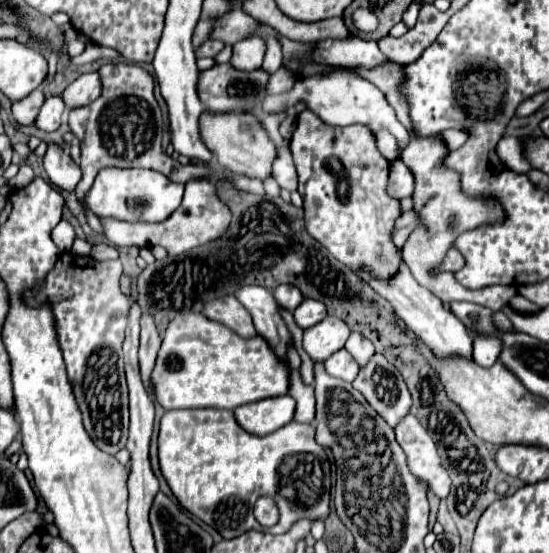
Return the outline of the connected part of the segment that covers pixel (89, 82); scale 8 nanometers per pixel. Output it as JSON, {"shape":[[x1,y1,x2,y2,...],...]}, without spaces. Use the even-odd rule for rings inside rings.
{"shape":[[85,73,81,75,77,81,73,81,63,93,61,99,65,103,65,109,77,109,77,107,85,107,91,101,95,101,101,95,101,81,97,73]]}

